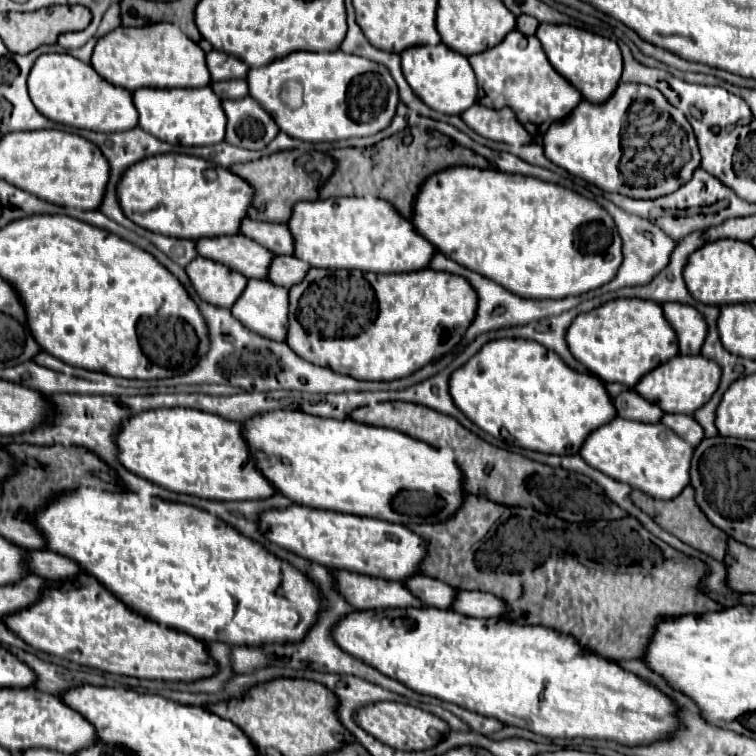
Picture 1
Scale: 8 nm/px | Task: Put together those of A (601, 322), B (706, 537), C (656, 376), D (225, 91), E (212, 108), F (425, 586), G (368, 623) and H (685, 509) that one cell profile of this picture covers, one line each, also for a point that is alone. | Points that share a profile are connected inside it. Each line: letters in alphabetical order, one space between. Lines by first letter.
A
B H
C
D
E
F
G

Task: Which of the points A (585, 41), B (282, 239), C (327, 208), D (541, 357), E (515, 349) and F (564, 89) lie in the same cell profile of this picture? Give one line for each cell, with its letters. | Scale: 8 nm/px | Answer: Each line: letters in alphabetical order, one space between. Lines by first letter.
A
B
C
D E
F

